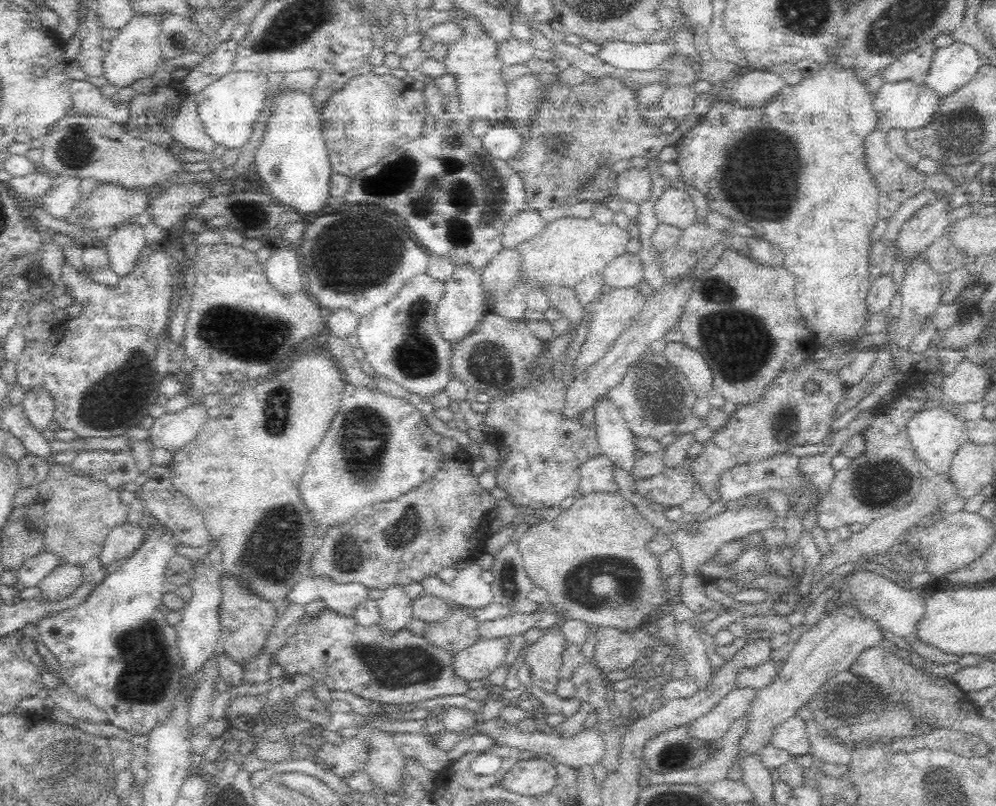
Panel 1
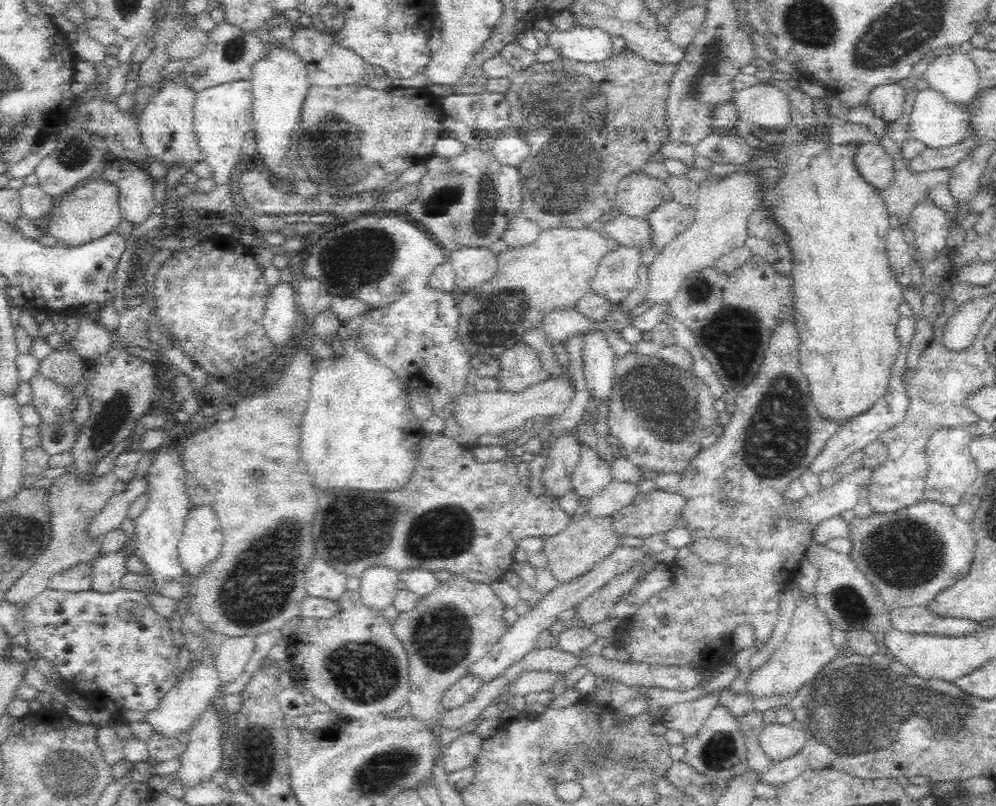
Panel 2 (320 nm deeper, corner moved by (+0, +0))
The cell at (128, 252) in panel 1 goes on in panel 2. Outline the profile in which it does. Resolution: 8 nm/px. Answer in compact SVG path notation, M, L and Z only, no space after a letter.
M128 160L120 162L123 171L117 183L120 212L126 222L142 224L157 205L152 183L142 169L130 165Z

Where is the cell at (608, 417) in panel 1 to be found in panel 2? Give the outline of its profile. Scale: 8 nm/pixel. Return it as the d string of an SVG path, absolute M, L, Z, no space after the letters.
M592 330L586 334L582 348L582 367L589 396L596 402L606 402L612 396L615 355L604 331Z

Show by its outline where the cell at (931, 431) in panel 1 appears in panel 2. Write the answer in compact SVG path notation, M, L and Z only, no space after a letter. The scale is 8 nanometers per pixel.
M946 427L935 430L926 441L926 460L928 470L926 475L926 490L924 498L944 502L950 506L961 503L960 496L974 484L976 476L980 476L980 471L974 464L972 455L968 452L970 441L973 436L967 427Z

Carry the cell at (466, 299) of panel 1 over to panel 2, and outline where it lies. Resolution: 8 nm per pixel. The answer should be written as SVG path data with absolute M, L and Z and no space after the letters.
M466 246L447 253L454 271L453 294L462 297L497 273L497 255L489 248Z

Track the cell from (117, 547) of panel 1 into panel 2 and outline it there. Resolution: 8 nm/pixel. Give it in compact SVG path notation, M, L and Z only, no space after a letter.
M110 551L98 555L90 564L92 568L91 588L95 591L111 591L123 588L121 579L128 574L127 557L121 551Z

